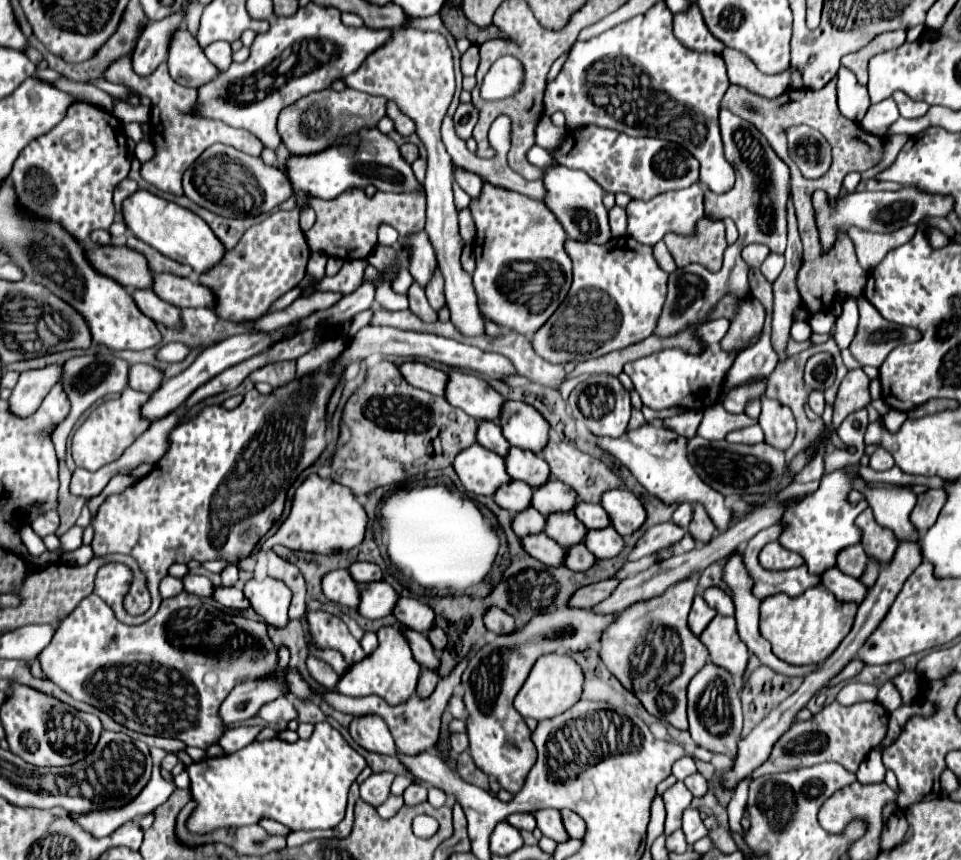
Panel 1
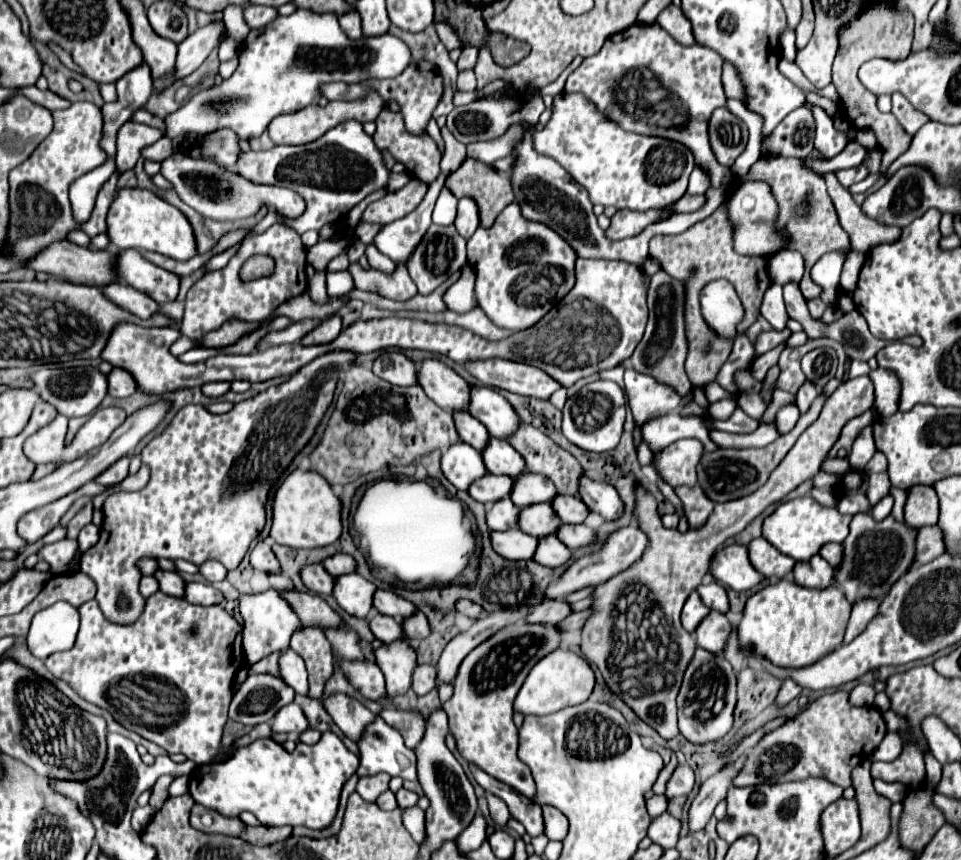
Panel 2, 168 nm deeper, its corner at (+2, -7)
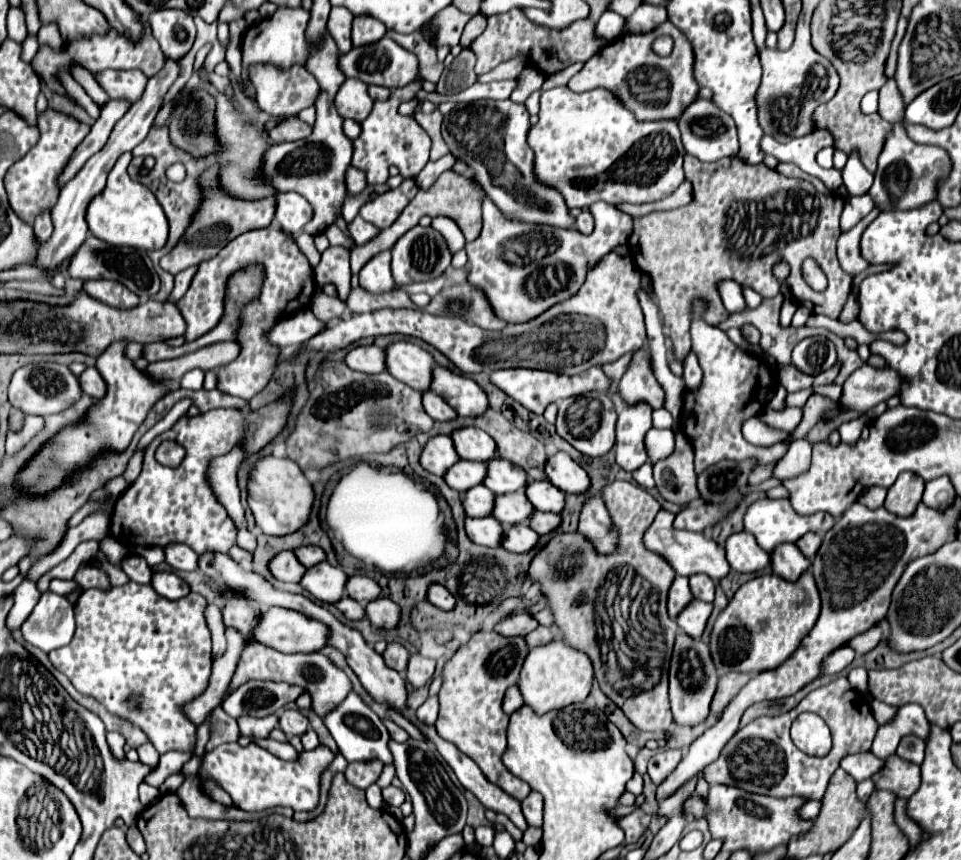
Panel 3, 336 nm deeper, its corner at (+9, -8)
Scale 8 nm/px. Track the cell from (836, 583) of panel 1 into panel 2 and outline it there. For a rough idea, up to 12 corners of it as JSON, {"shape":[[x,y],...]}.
{"shape":[[814,556],[810,564],[796,564],[794,578],[806,588],[834,584],[834,568]]}

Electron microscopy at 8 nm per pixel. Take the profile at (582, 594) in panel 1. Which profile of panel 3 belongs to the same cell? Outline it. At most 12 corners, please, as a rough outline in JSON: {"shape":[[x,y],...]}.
{"shape":[[517,613],[493,629],[503,637],[525,637],[537,621]]}

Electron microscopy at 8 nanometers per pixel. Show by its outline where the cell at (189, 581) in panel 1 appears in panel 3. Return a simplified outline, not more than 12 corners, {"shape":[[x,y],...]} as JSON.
{"shape":[[127,555],[121,569],[135,583],[151,581],[151,567],[139,555]]}

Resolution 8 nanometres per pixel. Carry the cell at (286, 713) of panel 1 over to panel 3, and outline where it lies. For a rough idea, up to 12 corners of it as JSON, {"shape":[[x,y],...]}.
{"shape":[[297,709],[279,713],[279,727],[287,739],[301,737],[309,721]]}

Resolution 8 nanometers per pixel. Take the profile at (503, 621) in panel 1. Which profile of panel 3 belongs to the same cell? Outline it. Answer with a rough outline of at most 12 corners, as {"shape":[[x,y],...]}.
{"shape":[[439,583],[427,587],[427,601],[445,611],[455,597]]}

